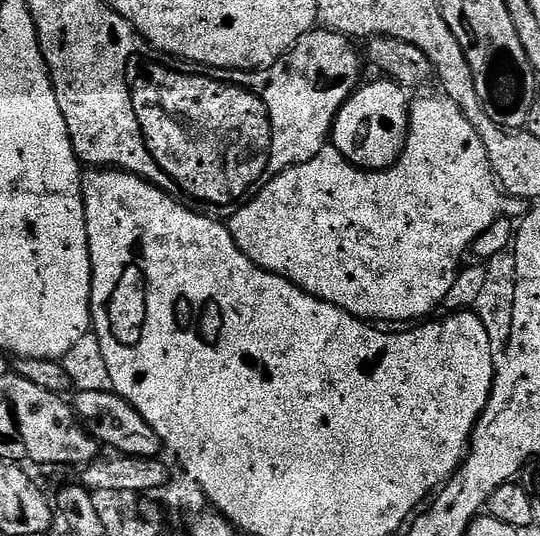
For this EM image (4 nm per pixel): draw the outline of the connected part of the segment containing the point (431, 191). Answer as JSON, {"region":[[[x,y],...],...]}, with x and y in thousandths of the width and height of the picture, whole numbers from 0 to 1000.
{"region":[[[800,175],[794,183],[778,183],[772,190],[769,185],[761,192],[756,209],[756,257],[748,265],[748,280],[741,285],[741,297],[728,310],[715,317],[670,317],[643,302],[619,276],[593,280],[589,291],[581,291],[581,299],[567,299],[559,306],[541,310],[535,317],[522,319],[507,336],[494,340],[431,407],[420,409],[419,420],[433,440],[433,455],[441,455],[444,468],[463,485],[470,485],[470,493],[478,493],[487,504],[519,511],[530,522],[543,526],[546,534],[559,535],[567,547],[581,550],[583,556],[619,567],[641,584],[676,595],[683,603],[770,604],[806,588],[800,584],[820,573],[833,537],[841,537],[841,522],[861,487],[857,485],[859,472],[865,466],[869,472],[880,461],[885,440],[893,440],[893,433],[900,433],[930,405],[935,397],[933,375],[937,375],[919,328],[911,323],[900,269],[893,269],[885,246],[870,231],[870,224],[863,224],[848,194],[841,194],[837,183],[809,175]]]}

